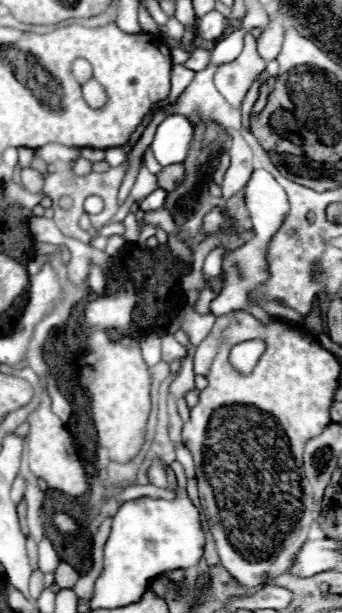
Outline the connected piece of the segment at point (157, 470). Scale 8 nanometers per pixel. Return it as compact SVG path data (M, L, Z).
M155 460L153 464L151 464L151 468L149 468L149 480L151 480L151 484L155 484L155 486L167 486L167 476L165 476L165 464L161 464L159 460Z

